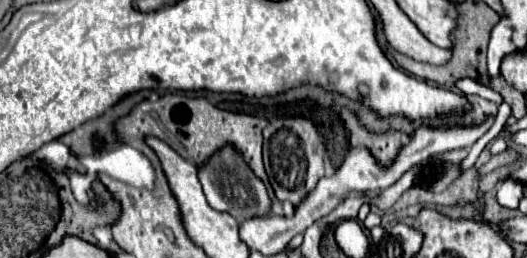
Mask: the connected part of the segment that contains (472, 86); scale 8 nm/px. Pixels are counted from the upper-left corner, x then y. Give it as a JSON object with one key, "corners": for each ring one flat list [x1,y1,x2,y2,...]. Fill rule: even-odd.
{"corners":[[462,77,462,79,458,79,456,83,454,83,464,95,480,95,480,97,484,97,484,99,490,99,490,101,494,101,494,103,502,103,502,97,500,97,500,93,496,93,496,91,492,91,490,87,486,87,486,85,482,85,478,79,470,79,470,77]]}

